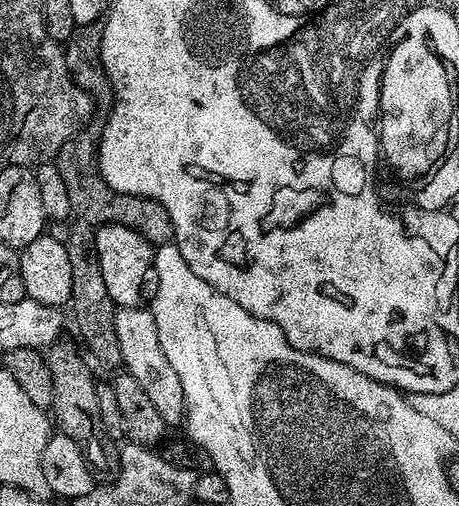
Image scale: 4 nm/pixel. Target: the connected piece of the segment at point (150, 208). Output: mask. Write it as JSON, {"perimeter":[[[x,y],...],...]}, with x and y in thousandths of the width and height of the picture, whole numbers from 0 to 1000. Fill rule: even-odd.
{"perimeter":[[[220,42],[183,47],[181,51],[163,49],[157,71],[139,85],[148,142],[157,150],[161,164],[174,174],[183,174],[183,182],[192,182],[196,192],[205,196],[209,215],[185,253],[172,265],[159,265],[135,287],[122,314],[122,326],[131,332],[131,350],[135,350],[142,368],[148,372],[148,403],[163,433],[192,439],[207,451],[218,447],[288,451],[288,458],[314,466],[314,474],[322,474],[329,486],[342,490],[377,480],[379,474],[375,427],[366,427],[366,411],[357,411],[357,403],[349,403],[329,391],[298,391],[294,383],[253,379],[227,356],[227,348],[214,330],[214,279],[222,275],[222,255],[231,251],[231,235],[240,231],[240,211],[248,208],[248,178],[240,170],[240,154],[233,150],[231,136],[222,125],[222,55],[224,45]]]}

